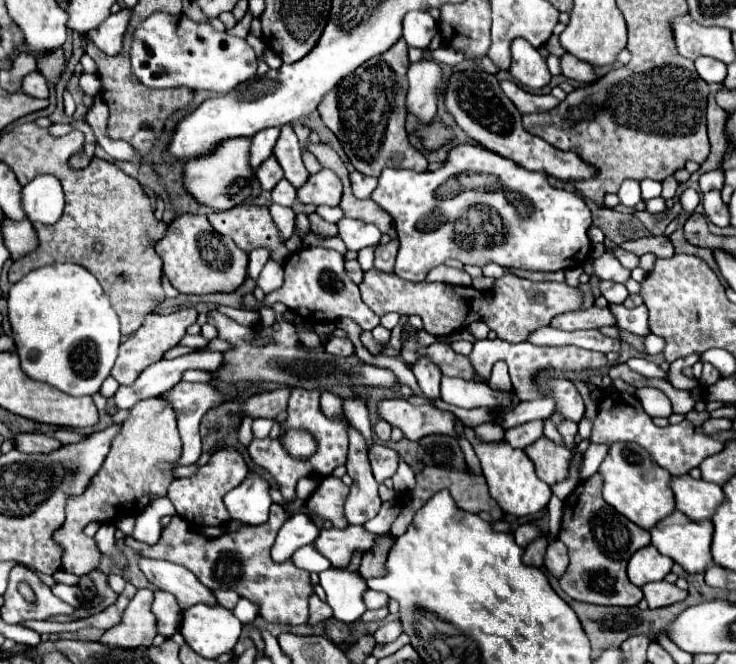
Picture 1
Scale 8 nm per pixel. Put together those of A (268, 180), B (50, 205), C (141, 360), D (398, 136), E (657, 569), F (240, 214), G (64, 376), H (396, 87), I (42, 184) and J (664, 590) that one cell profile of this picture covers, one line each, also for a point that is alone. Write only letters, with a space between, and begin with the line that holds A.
A
B I
C
D H
E
F
G
J

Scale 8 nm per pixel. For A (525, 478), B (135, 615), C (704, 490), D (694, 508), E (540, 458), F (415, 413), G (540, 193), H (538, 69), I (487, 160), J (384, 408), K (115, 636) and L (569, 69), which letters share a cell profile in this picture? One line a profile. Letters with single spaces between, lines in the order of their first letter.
A
B K
C D
E
F J
G I
H
L

